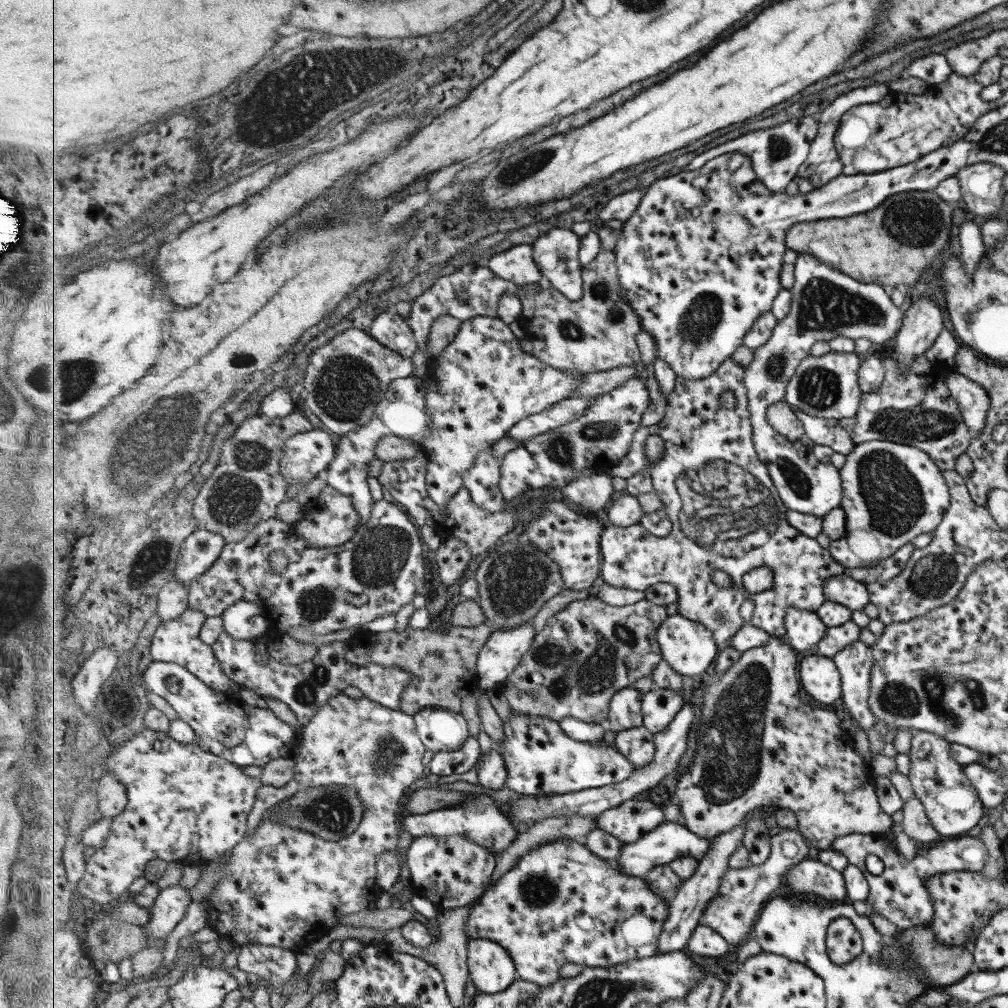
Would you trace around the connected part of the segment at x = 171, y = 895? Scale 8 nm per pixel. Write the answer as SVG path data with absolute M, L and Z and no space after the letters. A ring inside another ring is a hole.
M180 885L161 890L152 908L154 910L152 919L147 926L143 926L149 943L167 938L175 930L175 926L183 920L187 908L193 901L190 889L185 890Z

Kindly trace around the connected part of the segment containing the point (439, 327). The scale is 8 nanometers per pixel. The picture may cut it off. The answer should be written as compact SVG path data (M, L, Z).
M443 315L435 320L435 323L432 324L428 346L425 346L424 350L418 350L412 356L412 361L417 368L416 376L425 376L425 364L431 358L440 355L455 340L462 325L463 321L455 316Z

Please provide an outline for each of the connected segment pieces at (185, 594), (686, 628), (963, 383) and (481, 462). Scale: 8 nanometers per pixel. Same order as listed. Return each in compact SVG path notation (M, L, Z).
M174 577L160 590L156 613L162 622L179 618L190 606L190 590L187 584L177 582Z
M677 612L669 615L659 627L659 643L662 644L662 657L683 676L699 676L707 672L707 668L715 662L720 648L715 641L714 632L702 622L691 620L686 615Z
M956 371L946 375L944 383L949 389L950 397L958 406L970 438L973 438L986 425L986 414L989 408L986 390Z
M491 446L484 450L464 477L464 487L481 509L495 513L510 508L499 486L502 458L491 455Z

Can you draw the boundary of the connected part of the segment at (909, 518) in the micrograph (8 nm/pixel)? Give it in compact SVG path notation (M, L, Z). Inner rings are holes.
M875 439L874 441L860 442L854 444L853 448L845 455L845 462L841 468L838 469L840 485L841 485L841 508L840 510L845 514L845 536L839 540L831 541L827 550L843 567L850 568L866 568L873 567L875 563L879 563L881 559L885 559L893 554L897 549L901 548L907 543L912 543L919 534L927 534L933 532L939 525L945 514L945 510L949 507L949 492L946 482L943 480L940 468L931 460L928 454L925 454L921 449L914 446L904 445L897 442L889 442L886 439Z

